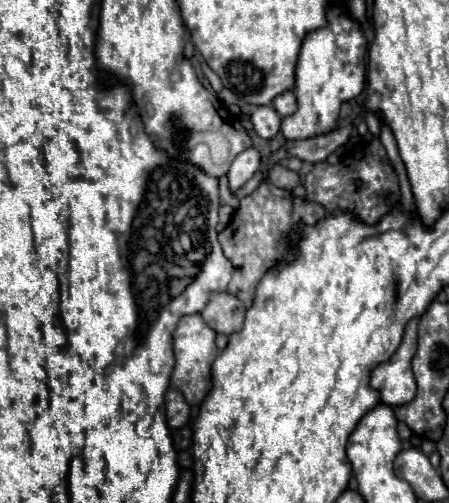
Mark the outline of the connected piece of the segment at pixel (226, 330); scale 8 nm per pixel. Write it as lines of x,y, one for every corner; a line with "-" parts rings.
220,292
212,294
208,306
202,310
202,318
218,334
234,334
242,330
242,320
246,316
246,306
232,294

